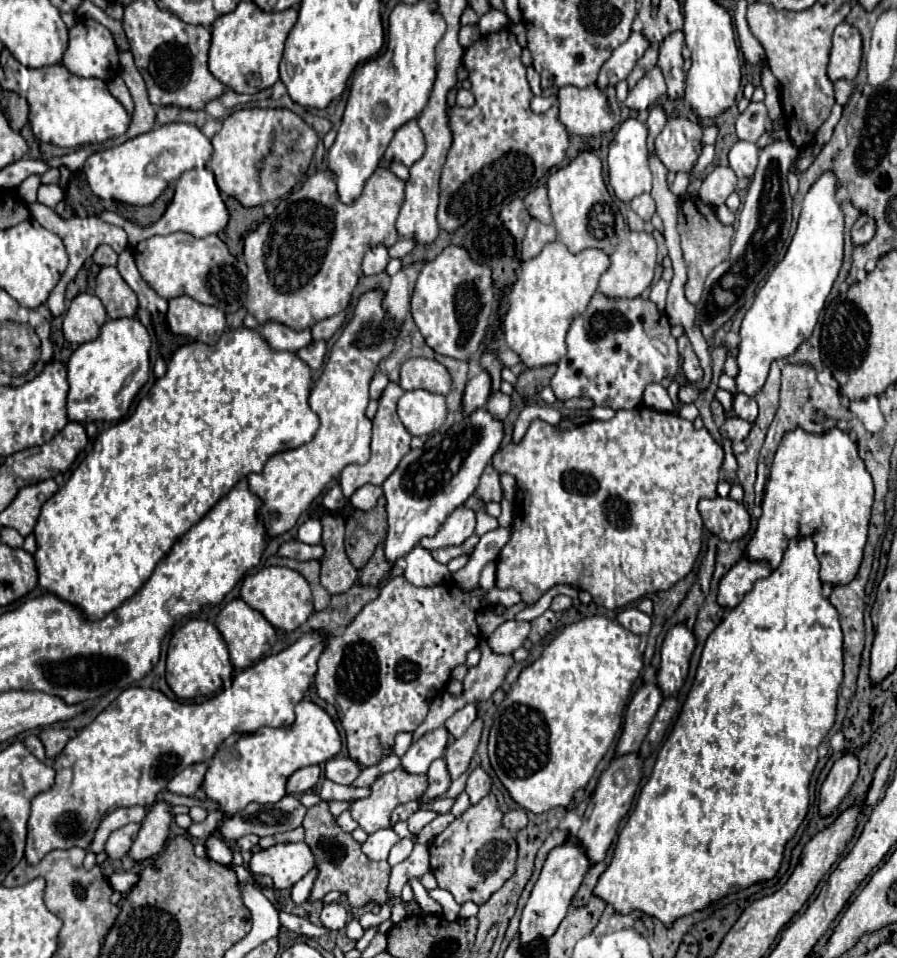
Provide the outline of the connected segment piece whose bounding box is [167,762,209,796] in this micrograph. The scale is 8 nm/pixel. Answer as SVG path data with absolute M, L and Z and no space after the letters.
M199 762L199 764L191 764L187 766L183 772L179 772L169 784L167 790L173 794L181 794L181 796L195 796L195 792L199 790L203 776L207 772L207 764Z

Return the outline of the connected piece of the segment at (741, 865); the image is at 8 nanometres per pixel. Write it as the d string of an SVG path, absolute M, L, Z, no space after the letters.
M797 536L789 542L789 548L779 564L767 578L761 578L753 584L753 588L743 596L743 600L729 610L729 614L721 620L721 624L709 634L701 662L697 668L695 682L687 694L687 700L681 708L681 714L659 750L655 768L649 776L649 782L643 786L635 810L629 816L625 828L619 832L617 846L613 852L613 860L609 868L601 874L595 896L603 898L607 904L615 908L615 912L629 914L633 910L641 910L645 914L653 914L661 922L673 922L693 910L701 910L707 904L715 902L719 896L727 896L729 892L737 892L761 880L771 880L781 866L783 848L789 838L797 832L809 808L809 780L817 764L817 746L823 742L825 734L835 724L837 710L837 692L843 682L843 630L839 624L837 608L823 598L821 580L819 580L819 560L815 558L815 542L813 536Z

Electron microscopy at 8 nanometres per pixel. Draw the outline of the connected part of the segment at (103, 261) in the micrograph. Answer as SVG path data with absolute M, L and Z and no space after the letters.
M101 244L95 252L93 252L93 262L99 266L115 266L117 264L117 254L111 246Z

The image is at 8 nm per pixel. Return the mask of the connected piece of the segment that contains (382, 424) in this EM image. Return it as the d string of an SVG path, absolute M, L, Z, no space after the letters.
M389 382L383 396L379 398L379 410L373 418L373 438L371 438L371 458L367 464L363 466L347 466L341 472L341 480L339 486L343 490L345 498L351 498L351 494L361 488L363 484L383 484L383 480L397 468L399 460L411 450L411 434L405 430L405 426L401 424L399 416L397 416L397 402L399 398L405 394L405 390L397 384L397 382Z

